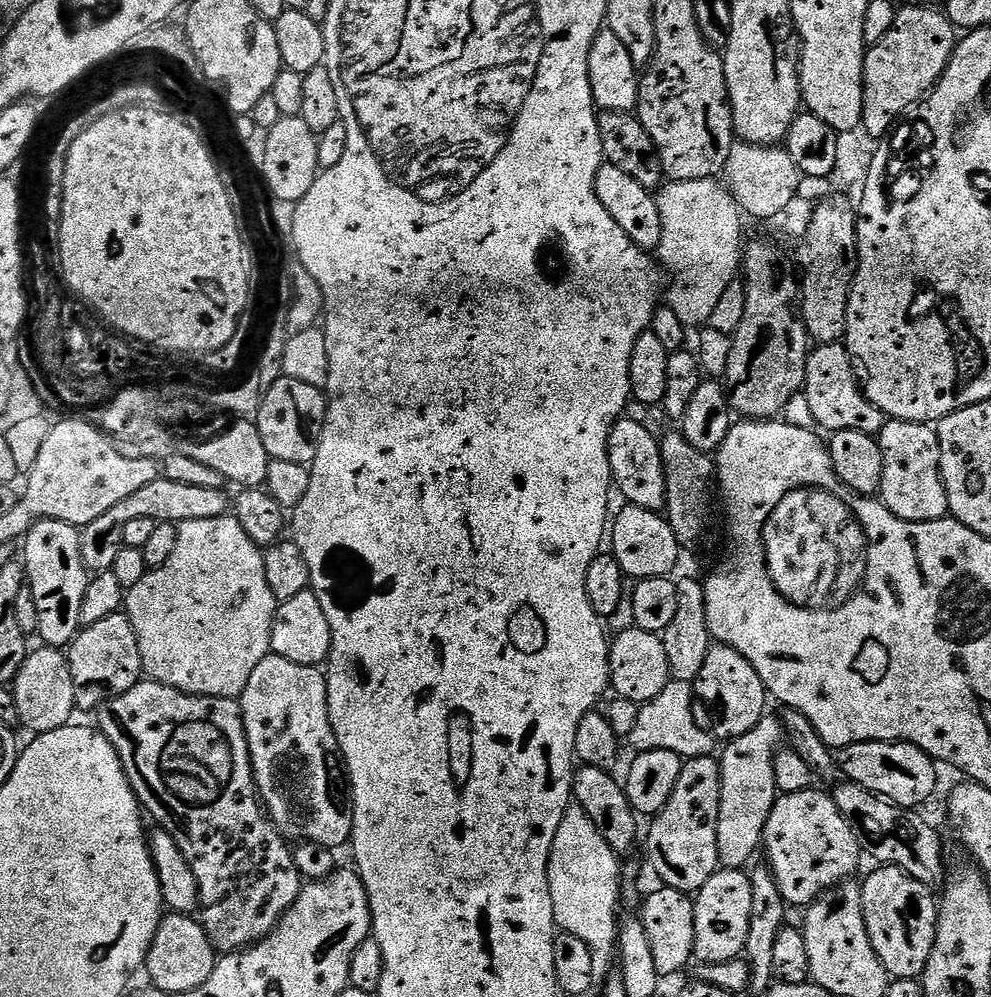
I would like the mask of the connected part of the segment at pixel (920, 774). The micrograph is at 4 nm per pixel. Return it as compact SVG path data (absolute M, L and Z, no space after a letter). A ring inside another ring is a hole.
M871 740L858 742L839 749L838 768L845 772L853 784L870 790L876 796L896 804L900 808L919 809L932 796L936 788L936 768L931 756L918 746L890 740Z

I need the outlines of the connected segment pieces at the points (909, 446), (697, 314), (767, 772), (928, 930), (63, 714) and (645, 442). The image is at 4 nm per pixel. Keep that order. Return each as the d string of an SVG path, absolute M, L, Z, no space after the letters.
M889 419L878 437L882 450L882 482L879 499L895 516L909 522L942 520L949 515L948 499L940 473L940 434L933 425Z
M716 178L710 180L677 180L675 182L668 182L655 193L655 198L656 205L660 211L660 217L662 218L662 238L660 239L660 246L658 249L658 260L662 265L663 271L667 273L667 275L668 272L672 275L672 289L670 289L669 292L667 289L666 304L667 307L674 310L674 314L678 314L678 318L682 318L685 328L696 330L709 323L711 314L714 313L714 308L718 305L718 302L721 301L723 294L731 287L737 279L738 273L741 271L742 240L740 244L740 218L742 219L742 211L739 205L736 204L735 199L732 197L727 187Z
M765 714L746 734L727 741L723 745L724 753L722 753L722 748L718 756L720 762L720 809L718 810L720 868L743 869L753 863L753 861L751 862L752 855L761 851L764 827L778 799L776 779L774 778L774 762L776 761L776 754L781 750L785 740L786 733L779 719L775 715Z
M876 866L873 869L873 872L862 880L860 889L870 942L882 966L886 966L889 977L897 980L923 977L930 950L934 950L937 897L932 897L933 889L929 885L918 882L918 878L906 874L900 868Z
M47 646L33 649L16 675L12 689L21 725L32 730L35 735L65 728L71 723L72 714L76 712L76 699L73 675L70 674L67 655L63 651Z
M624 416L616 421L608 439L608 457L613 485L627 503L639 508L661 511L665 507L666 488L659 439L640 422Z

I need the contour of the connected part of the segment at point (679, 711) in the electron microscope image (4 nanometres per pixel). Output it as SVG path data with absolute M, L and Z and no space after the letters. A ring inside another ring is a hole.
M669 680L666 690L658 694L648 704L639 705L636 725L632 728L632 736L636 739L640 752L650 750L670 750L677 752L681 758L693 756L710 756L717 751L718 744L711 731L700 729L696 716L692 713L694 704L694 688L681 680ZM717 747L717 748L716 748ZM716 748L716 749L715 749Z

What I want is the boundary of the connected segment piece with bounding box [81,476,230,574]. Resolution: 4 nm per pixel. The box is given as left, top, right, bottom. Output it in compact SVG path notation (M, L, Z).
M163 476L150 482L148 486L138 490L137 494L125 502L120 502L113 510L108 510L102 518L90 522L81 531L83 560L88 570L98 574L111 571L116 556L123 547L142 550L150 539L150 534L154 534L157 523L179 524L182 521L197 521L227 515L230 498L225 494L223 489L187 486Z

